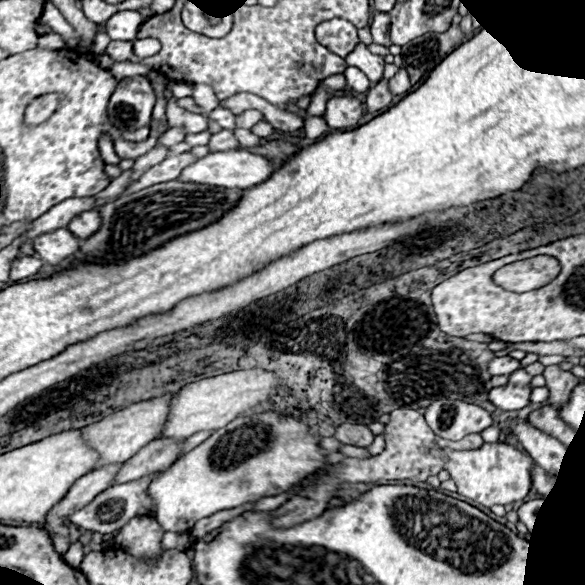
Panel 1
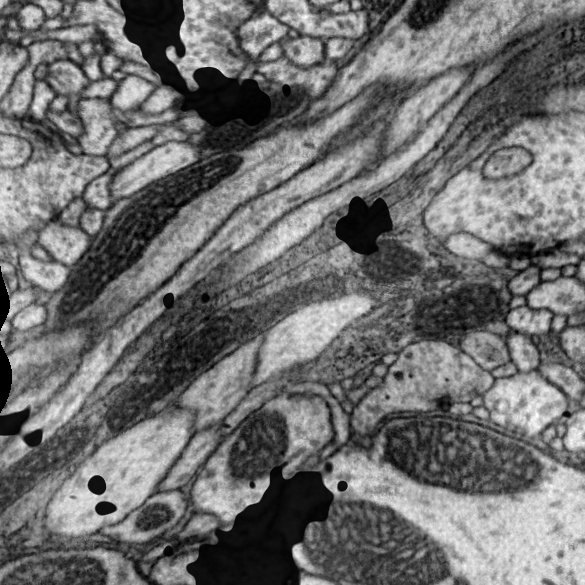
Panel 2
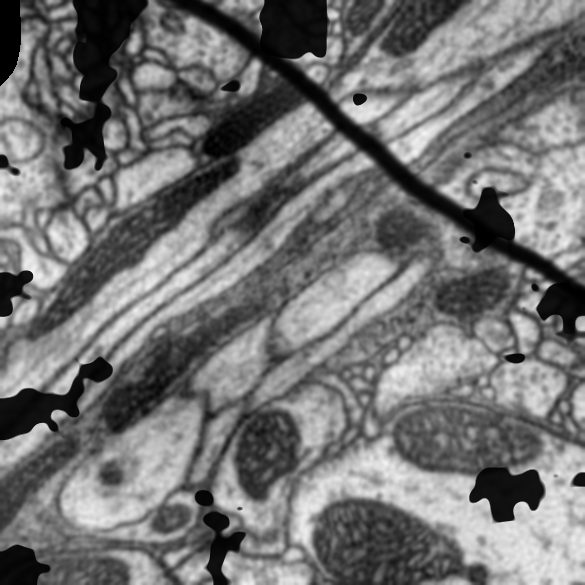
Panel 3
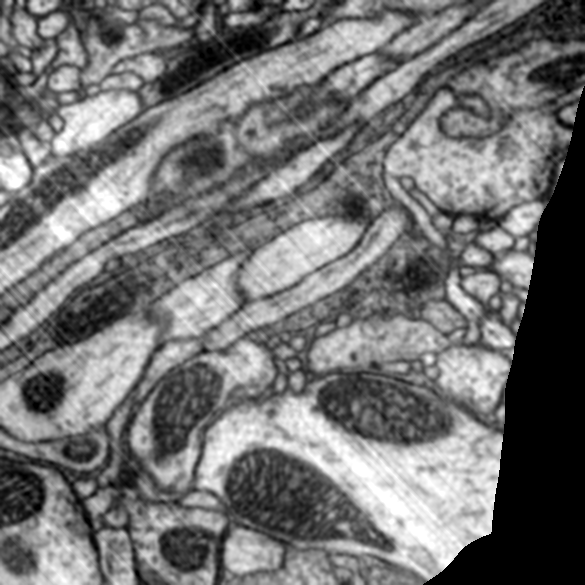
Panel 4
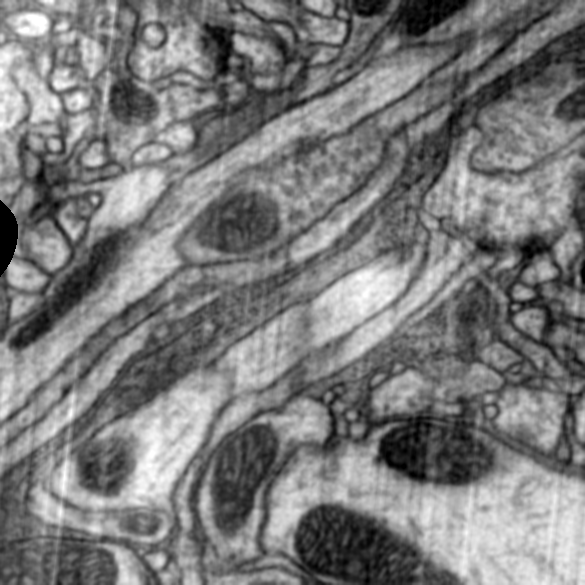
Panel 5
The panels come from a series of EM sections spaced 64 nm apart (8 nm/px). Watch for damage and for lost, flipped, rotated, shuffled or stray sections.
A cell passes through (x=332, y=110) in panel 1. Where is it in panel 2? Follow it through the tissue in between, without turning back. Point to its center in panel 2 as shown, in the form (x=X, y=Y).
(x=305, y=53)

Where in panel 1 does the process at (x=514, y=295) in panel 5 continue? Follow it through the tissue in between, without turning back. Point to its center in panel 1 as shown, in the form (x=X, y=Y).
(x=503, y=365)

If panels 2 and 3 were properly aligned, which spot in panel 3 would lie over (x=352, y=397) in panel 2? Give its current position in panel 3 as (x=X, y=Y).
(x=369, y=383)

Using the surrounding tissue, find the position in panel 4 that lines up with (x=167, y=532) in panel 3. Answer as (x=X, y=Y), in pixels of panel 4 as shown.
(x=81, y=459)

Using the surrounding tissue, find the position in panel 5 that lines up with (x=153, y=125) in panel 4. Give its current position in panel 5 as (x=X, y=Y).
(x=189, y=192)

